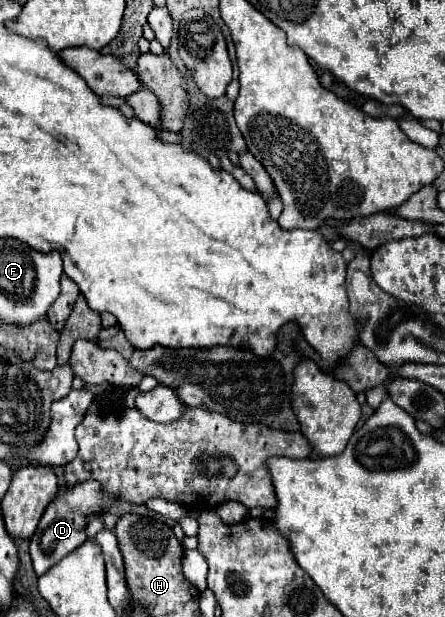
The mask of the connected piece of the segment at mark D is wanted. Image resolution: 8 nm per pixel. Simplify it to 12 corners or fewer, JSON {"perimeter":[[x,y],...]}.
{"perimeter":[[81,482],[43,512],[29,554],[37,576],[81,546],[85,516],[115,498]]}

